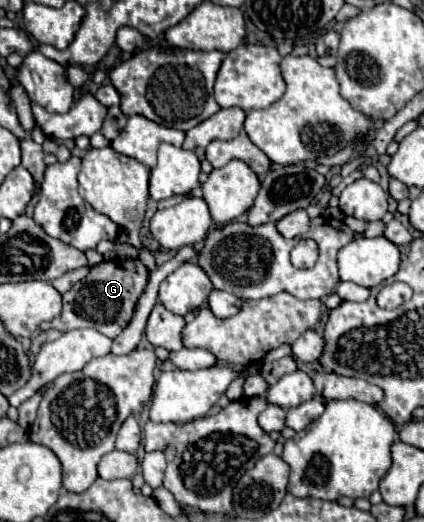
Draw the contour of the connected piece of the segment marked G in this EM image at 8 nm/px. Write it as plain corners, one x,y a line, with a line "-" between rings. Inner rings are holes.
139,258
135,260
105,260
103,264
97,264
91,268
89,276
81,282
73,284
69,292
63,294
63,312
61,316
53,318
51,322
43,322
41,330
57,328
57,330
73,330
73,328
97,328
107,338
115,338
121,334
121,330
129,324
133,316
133,308
137,304
137,298
145,290
149,270
143,266

